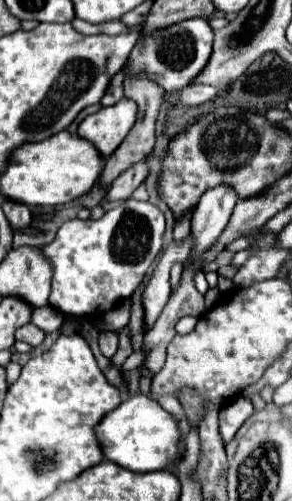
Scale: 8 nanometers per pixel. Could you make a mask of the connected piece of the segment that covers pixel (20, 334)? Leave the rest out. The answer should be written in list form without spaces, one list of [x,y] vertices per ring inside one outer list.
[[[28,323],[16,331],[16,341],[24,341],[32,347],[38,347],[44,341],[44,337],[46,337],[46,333],[42,329],[38,329],[34,323]]]

